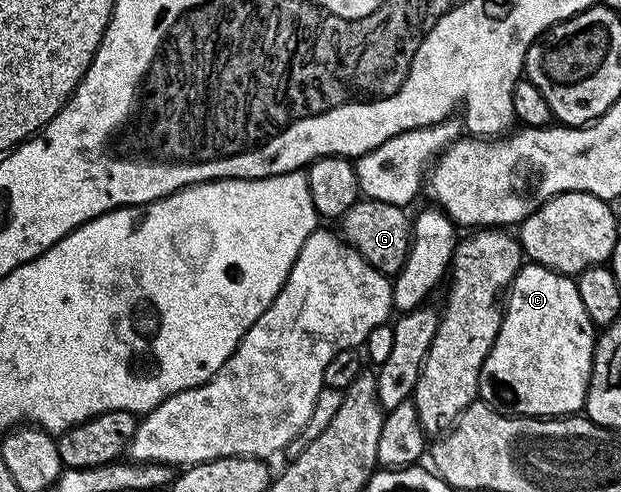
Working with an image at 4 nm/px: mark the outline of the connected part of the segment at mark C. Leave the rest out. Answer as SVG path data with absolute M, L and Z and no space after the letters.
M522 263L503 304L499 334L483 362L479 389L505 387L513 399L512 411L522 418L560 418L580 413L593 369L594 343L595 325L589 320L583 298L579 298L576 279L561 276L541 264Z

